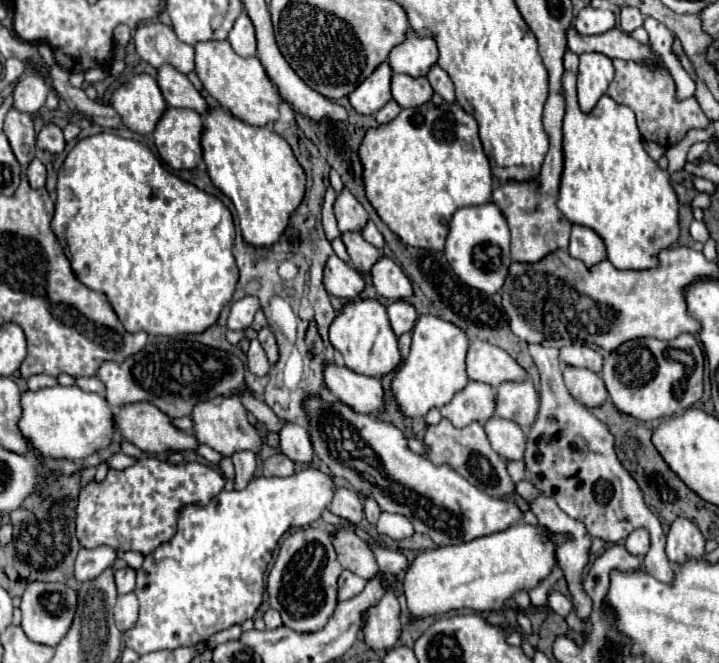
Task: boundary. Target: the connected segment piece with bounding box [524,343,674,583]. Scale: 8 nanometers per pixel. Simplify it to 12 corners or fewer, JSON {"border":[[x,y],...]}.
{"border":[[530,343],[540,411],[532,485],[592,537],[648,529],[670,583],[666,535],[612,433],[568,393],[558,349]]}

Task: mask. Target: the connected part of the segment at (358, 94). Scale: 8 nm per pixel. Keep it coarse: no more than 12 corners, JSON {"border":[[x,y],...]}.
{"border":[[382,63],[348,95],[362,115],[376,113],[392,99],[392,69]]}

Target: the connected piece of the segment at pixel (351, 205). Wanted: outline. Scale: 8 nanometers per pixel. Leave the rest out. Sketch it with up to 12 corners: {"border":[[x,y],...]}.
{"border":[[348,189],[338,193],[334,215],[342,233],[360,231],[368,213]]}

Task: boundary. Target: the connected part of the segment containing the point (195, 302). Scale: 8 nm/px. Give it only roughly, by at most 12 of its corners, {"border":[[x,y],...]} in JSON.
{"border":[[114,133],[58,171],[52,229],[126,331],[216,323],[218,197]]}

